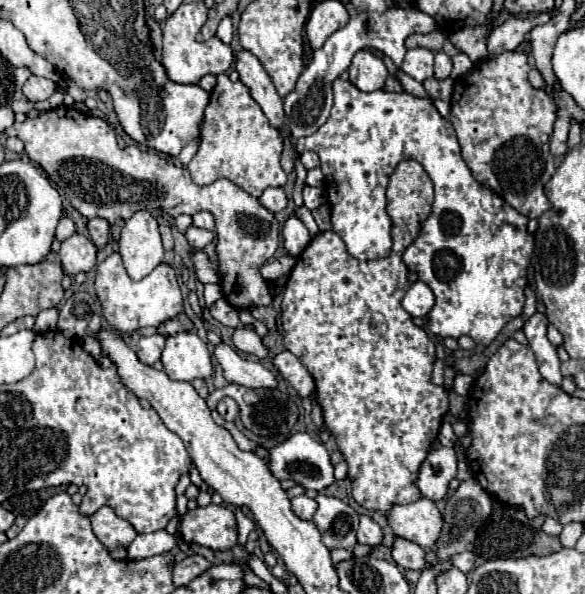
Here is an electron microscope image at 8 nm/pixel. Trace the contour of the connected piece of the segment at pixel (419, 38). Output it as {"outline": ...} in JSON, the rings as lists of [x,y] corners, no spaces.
{"outline":[[[429,32],[429,34],[411,34],[407,38],[407,48],[413,46],[423,46],[423,48],[431,48],[433,52],[439,52],[443,48],[445,42],[445,34],[443,32]]]}

